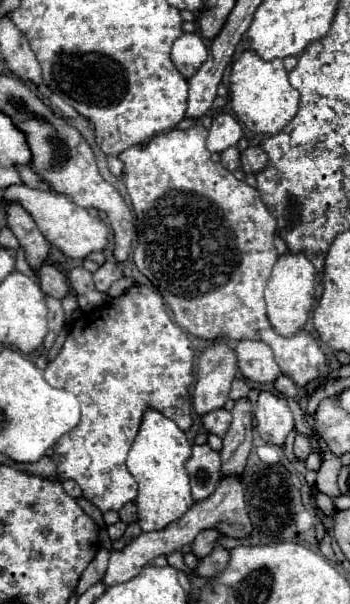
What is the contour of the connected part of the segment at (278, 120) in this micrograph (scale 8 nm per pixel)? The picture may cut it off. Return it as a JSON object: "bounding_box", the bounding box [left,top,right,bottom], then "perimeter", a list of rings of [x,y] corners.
{"bounding_box":[229,50,299,134],"perimeter":[[[243,50],[235,64],[231,66],[229,96],[237,118],[251,132],[257,134],[277,134],[287,122],[293,120],[293,116],[299,110],[299,92],[289,84],[283,60],[275,58],[271,62],[265,62],[253,50]]]}

